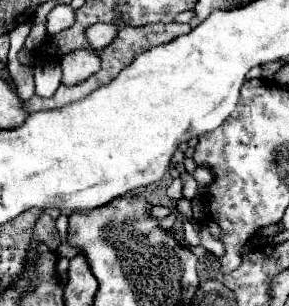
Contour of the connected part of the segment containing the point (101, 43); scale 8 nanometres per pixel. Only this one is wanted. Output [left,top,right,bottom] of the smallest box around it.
[85,23,117,51]

